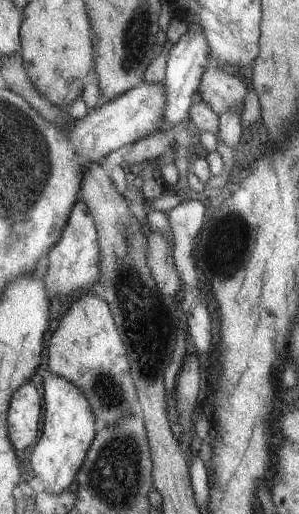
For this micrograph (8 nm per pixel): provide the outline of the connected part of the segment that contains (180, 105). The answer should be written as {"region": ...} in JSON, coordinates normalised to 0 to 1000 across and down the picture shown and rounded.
{"region":[[[649,39],[625,47],[622,60],[602,70],[602,76],[595,76],[582,88],[572,88],[552,115],[552,148],[542,158],[552,169],[552,202],[545,212],[545,235],[525,249],[528,255],[572,249],[595,241],[602,233],[629,230],[642,189],[659,177],[666,154],[702,117],[696,86],[689,84],[676,54],[669,47]]]}

